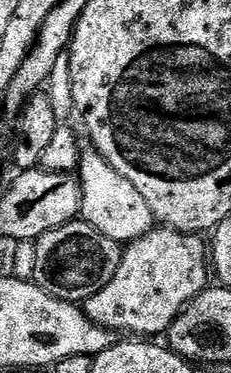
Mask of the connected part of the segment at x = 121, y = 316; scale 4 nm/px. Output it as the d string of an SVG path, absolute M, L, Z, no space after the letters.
M155 227L147 236L134 240L122 254L122 265L100 294L84 301L92 322L115 334L131 332L134 338L158 338L170 328L191 304L211 287L212 252L201 235L177 232L175 228Z

